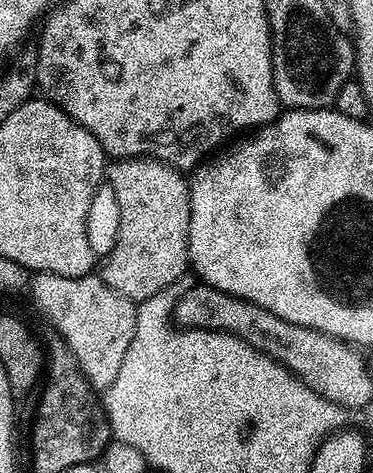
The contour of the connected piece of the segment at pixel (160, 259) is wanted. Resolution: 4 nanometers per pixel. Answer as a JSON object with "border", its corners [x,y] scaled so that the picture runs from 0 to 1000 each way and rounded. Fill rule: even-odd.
{"border":[[[365,330],[349,338],[306,336],[287,355],[287,389],[303,395],[314,421],[314,510],[292,543],[273,558],[268,552],[265,581],[298,613],[375,638],[456,609],[509,564],[507,385],[437,338]]]}

